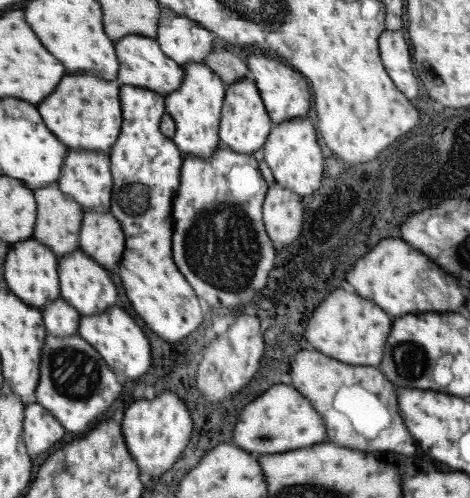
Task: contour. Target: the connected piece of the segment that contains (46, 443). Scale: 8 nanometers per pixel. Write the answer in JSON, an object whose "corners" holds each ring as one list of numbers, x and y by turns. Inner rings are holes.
{"corners":[[31,402,24,406,22,439,31,458,53,450,57,442,65,436,65,429,40,404]]}

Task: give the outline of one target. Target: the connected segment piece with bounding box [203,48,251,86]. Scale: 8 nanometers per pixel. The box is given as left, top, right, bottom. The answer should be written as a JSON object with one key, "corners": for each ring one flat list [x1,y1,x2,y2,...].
{"corners":[[213,48,205,55,204,62,221,79,224,86,234,83,237,79,251,76,247,64,228,51,214,51]]}

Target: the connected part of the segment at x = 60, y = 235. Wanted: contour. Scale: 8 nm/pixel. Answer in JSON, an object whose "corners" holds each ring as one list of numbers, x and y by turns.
{"corners":[[57,182,42,189,35,189,32,193,36,202,36,219,31,238,51,249,51,252,54,252,57,258,64,257,67,253,72,253,79,248,78,234,83,208,72,198,63,194,58,189]]}

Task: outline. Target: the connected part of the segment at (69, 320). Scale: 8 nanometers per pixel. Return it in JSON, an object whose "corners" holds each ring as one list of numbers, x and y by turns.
{"corners":[[60,296,40,310,45,331,52,336,77,336,78,312]]}

